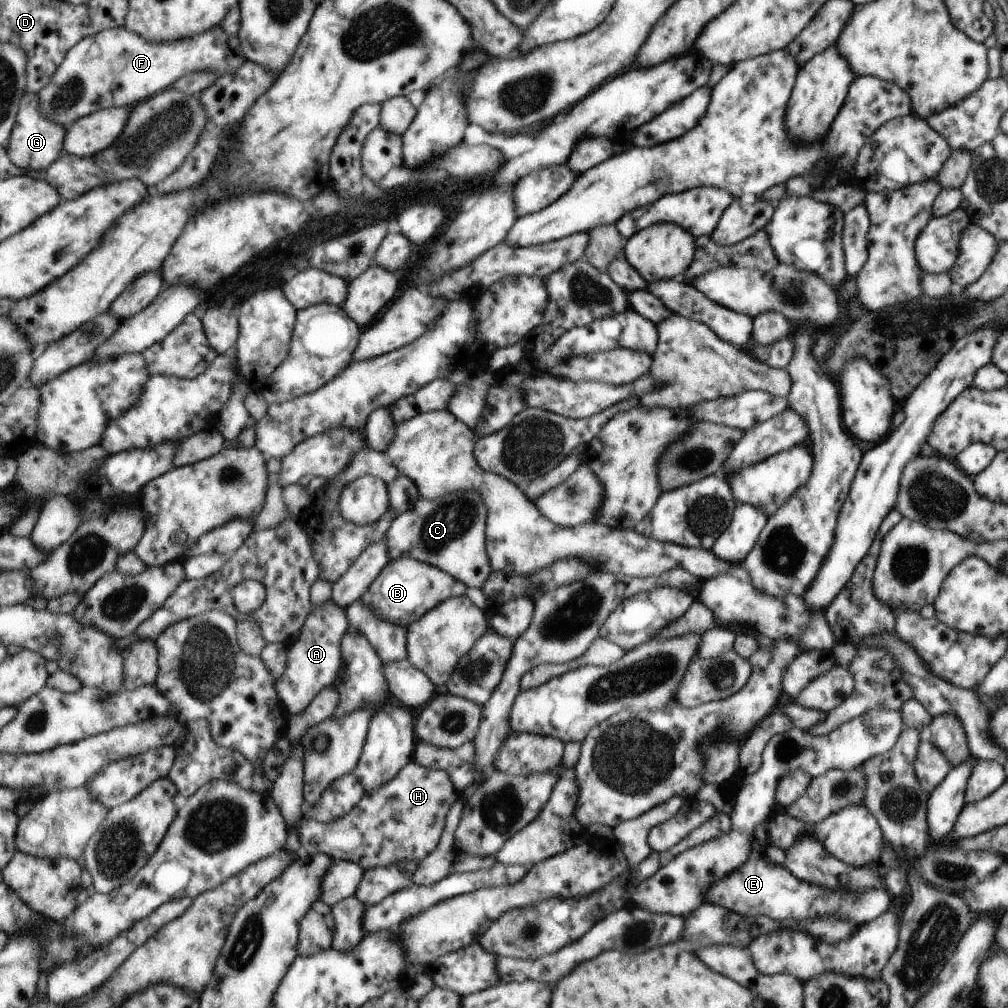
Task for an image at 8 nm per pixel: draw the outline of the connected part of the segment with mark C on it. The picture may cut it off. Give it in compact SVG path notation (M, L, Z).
M453 491L437 499L418 500L397 516L386 531L389 560L406 556L442 569L462 581L467 589L482 590L491 576L486 555L486 505L475 491Z

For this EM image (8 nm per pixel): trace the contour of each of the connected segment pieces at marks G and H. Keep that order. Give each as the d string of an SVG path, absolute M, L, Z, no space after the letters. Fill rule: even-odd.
M27 92L22 98L18 112L17 126L11 135L7 149L13 164L22 168L27 174L46 171L61 155L65 153L64 140L68 128L51 122L40 111L40 98L37 93Z
M411 761L391 782L364 794L349 815L327 824L303 816L296 824L296 832L304 854L331 855L335 862L352 861L364 870L405 861L418 864L441 841L446 816L457 800L455 793L447 772L423 768Z

